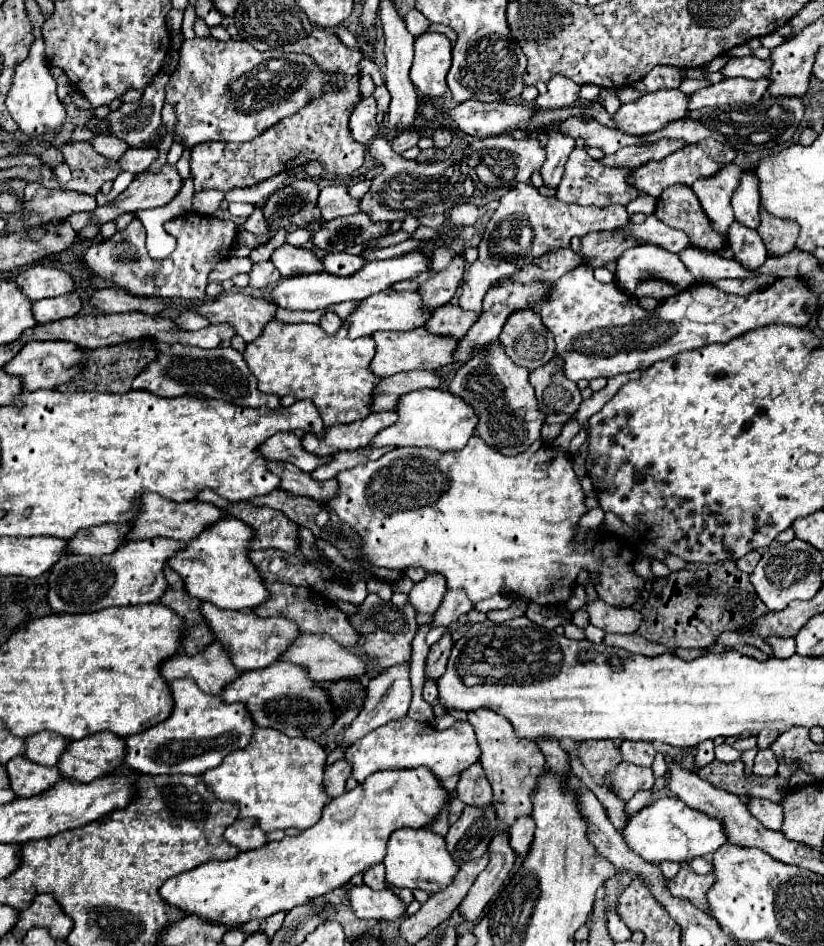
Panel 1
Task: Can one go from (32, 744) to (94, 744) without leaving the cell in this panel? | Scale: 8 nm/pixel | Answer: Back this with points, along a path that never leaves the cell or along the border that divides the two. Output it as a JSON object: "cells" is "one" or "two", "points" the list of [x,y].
{"cells":"two","points":[[57,766],[57,763],[59,762],[59,759],[61,758],[63,751],[65,751],[65,749],[67,748],[69,741]]}

